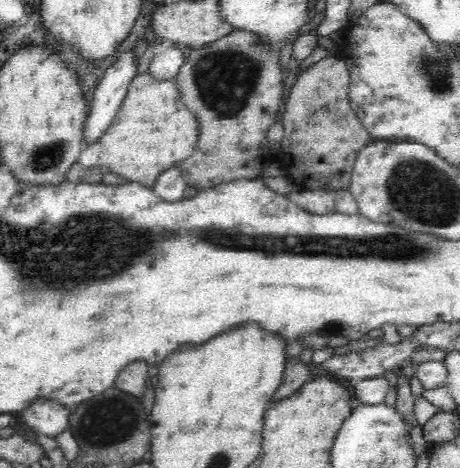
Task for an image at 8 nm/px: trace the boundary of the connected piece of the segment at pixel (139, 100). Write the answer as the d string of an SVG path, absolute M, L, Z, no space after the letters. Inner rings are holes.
M149 70L137 74L116 118L100 138L104 150L99 168L153 189L160 172L190 158L200 129L197 114L184 104L184 90L177 78L157 78Z

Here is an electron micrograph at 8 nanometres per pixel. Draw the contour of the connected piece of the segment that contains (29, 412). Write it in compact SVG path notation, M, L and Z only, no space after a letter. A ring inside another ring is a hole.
M40 395L32 398L18 413L27 428L33 428L40 435L56 437L69 426L70 407L57 398Z

